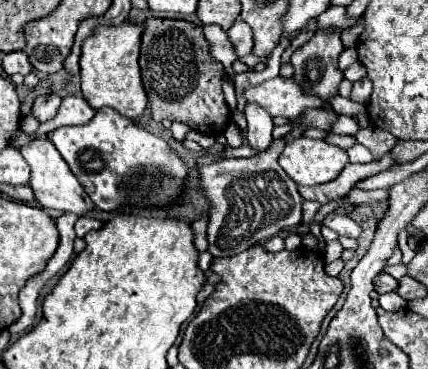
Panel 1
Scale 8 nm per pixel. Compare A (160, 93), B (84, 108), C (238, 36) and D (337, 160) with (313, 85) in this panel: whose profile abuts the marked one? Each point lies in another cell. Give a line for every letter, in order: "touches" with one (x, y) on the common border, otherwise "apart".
A: apart
B: apart
C: apart
D: apart

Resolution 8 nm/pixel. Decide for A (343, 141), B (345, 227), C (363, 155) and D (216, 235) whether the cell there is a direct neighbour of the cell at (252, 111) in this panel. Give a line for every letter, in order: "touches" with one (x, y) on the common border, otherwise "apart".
A: apart
B: apart
C: apart
D: touches (269, 145)

